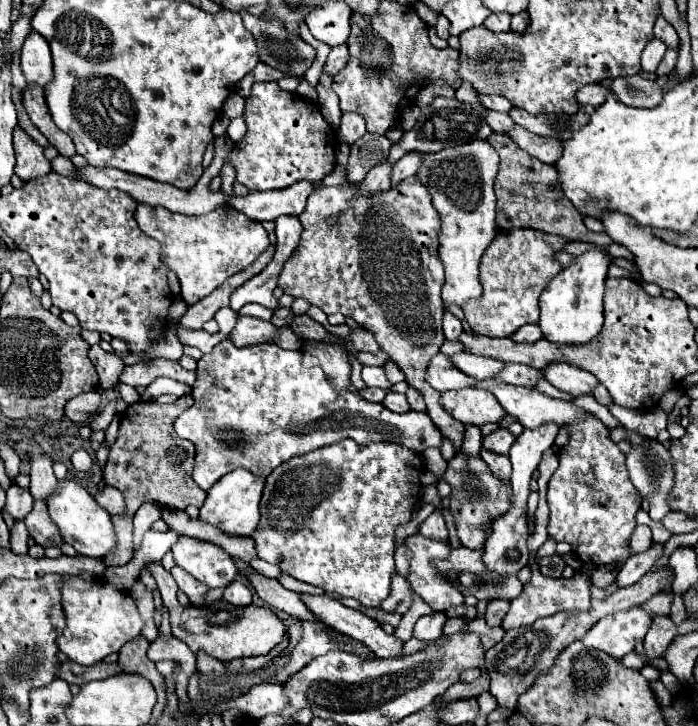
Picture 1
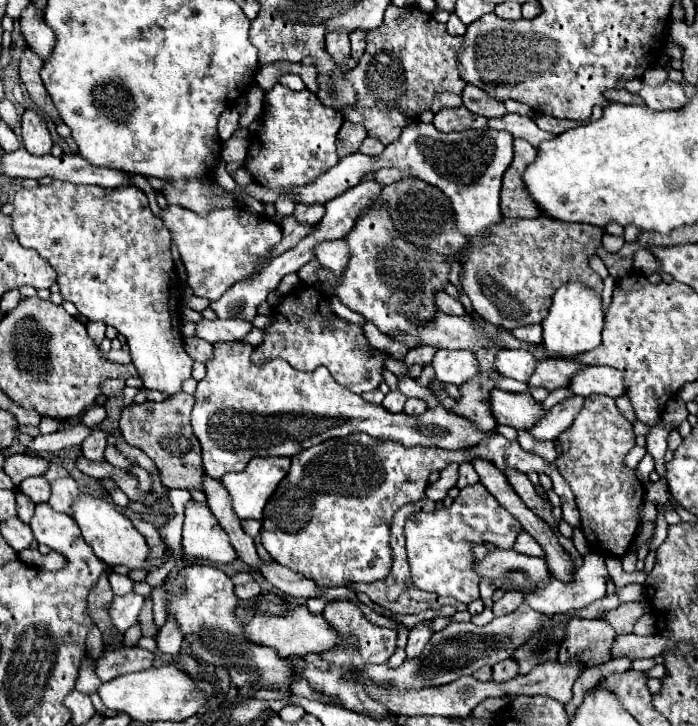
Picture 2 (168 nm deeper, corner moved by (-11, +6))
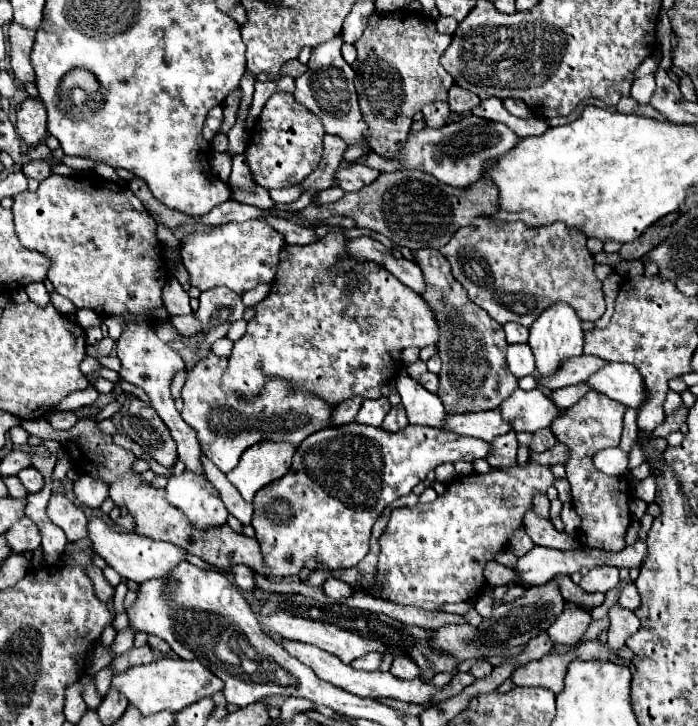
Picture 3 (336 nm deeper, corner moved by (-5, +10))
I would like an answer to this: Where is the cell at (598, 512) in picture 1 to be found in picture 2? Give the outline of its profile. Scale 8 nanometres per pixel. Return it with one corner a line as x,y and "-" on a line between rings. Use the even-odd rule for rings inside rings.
592,394
592,396
584,398
584,406
578,412
574,424
568,430
564,430
564,434
560,434
560,438
558,438
564,452
556,460
556,466
576,496
576,504
578,504
580,518
582,518
580,528
582,528
588,544
598,554
604,554
604,556
622,558
630,550
630,544
632,544
638,524
640,524
638,506
644,500
644,488
642,488
640,480
636,478
636,470
632,470
624,464
624,458
628,456
630,448
634,446
634,438
636,436
634,436
632,424
618,412
614,398
600,396
600,394

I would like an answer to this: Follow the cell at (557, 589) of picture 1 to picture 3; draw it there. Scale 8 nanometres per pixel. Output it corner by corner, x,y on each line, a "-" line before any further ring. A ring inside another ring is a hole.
600,566
590,570
586,576
582,576
580,586
586,592
608,592
612,588
616,588
620,582
618,578
618,570
616,568
608,568
608,566

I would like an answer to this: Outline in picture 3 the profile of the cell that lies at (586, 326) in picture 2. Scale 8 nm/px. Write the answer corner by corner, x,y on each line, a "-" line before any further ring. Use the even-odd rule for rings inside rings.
556,302
548,310
540,314
540,318
530,326
530,340
528,340
534,356
536,356
536,370
540,376
552,376
564,360
580,356
582,354
582,344
584,344
584,330
580,326
580,320
576,312
564,304

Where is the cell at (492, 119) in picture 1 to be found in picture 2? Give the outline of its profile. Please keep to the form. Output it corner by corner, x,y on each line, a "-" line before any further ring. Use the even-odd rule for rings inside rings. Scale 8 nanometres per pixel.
466,84
466,88
462,90
462,100
470,112
476,112
484,118
500,118
508,114
504,108
504,102
492,98
490,94
486,94
474,84

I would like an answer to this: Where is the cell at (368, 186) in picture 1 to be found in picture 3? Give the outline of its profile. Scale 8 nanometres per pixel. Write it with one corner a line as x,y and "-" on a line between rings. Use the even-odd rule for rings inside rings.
210,288
200,294
200,306
194,312
194,318
200,322
200,346
198,350
190,350
184,340
170,340
170,348
188,362
200,362
210,354
210,346
224,338
230,330
232,322
240,320
244,314
244,304
240,302
240,294
230,292
230,288

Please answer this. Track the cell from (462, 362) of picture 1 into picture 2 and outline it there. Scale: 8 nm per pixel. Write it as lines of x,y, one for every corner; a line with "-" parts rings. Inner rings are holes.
500,350
494,360
494,368
508,378
526,382
536,368
536,358
524,350

